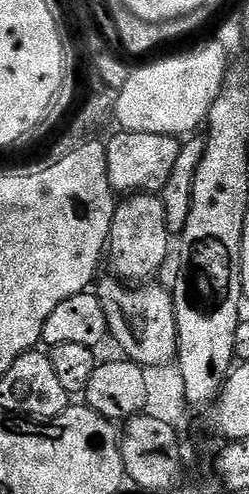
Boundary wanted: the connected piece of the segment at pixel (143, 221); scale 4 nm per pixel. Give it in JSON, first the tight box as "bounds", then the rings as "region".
{"bounds":[105,193,168,285],"region":[[[135,193],[118,204],[107,234],[105,259],[111,262],[110,274],[128,285],[143,285],[163,267],[167,259],[168,217],[160,200],[151,193]]]}

